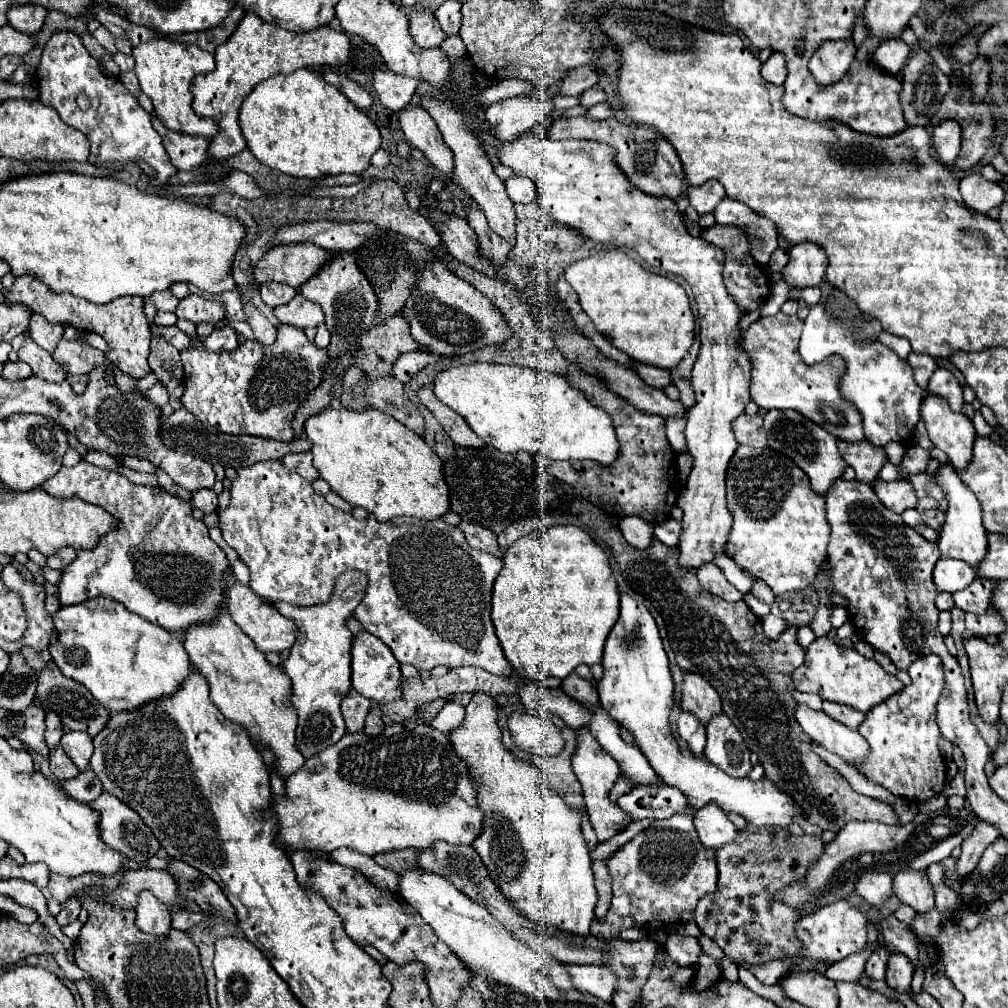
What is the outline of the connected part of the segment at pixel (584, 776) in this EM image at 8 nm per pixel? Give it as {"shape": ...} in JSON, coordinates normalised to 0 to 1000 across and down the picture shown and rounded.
{"shape":[[[575,721],[571,725],[571,731],[573,731],[573,739],[571,739],[571,745],[567,751],[567,763],[569,763],[569,767],[577,779],[577,787],[579,787],[579,795],[581,795],[581,807],[583,807],[585,816],[593,828],[593,834],[603,834],[611,826],[619,824],[621,818],[627,814],[627,811],[623,807],[617,807],[617,803],[613,803],[613,799],[603,793],[603,785],[607,783],[607,779],[615,767],[615,761],[597,743],[597,739],[591,735],[591,731],[585,727],[585,723]]]}

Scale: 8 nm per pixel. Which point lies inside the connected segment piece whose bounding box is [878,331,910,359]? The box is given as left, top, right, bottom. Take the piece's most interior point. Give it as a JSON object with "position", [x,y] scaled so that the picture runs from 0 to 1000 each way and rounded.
{"position":[892,342]}

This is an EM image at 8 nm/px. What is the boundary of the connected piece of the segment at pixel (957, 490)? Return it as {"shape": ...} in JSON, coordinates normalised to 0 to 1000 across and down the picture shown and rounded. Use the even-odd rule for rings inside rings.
{"shape":[[[933,459],[933,463],[929,465],[929,469],[925,473],[927,473],[929,481],[935,483],[937,495],[940,497],[938,519],[933,525],[933,533],[931,533],[933,551],[944,553],[944,555],[954,555],[954,557],[962,559],[964,563],[968,563],[968,559],[974,557],[974,553],[978,551],[978,525],[974,521],[970,495],[966,493],[966,489],[962,489],[960,481],[954,479],[954,475],[950,473],[948,465],[942,459]]]}

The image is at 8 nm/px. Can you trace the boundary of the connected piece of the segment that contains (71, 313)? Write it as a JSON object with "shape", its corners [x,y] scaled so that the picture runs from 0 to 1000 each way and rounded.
{"shape":[[[16,275],[12,289],[8,289],[8,299],[28,303],[36,311],[44,313],[48,320],[71,322],[75,326],[85,326],[85,328],[93,328],[93,330],[101,332],[109,342],[105,356],[109,360],[117,362],[117,366],[121,366],[125,372],[139,376],[149,370],[147,356],[145,356],[149,352],[149,322],[145,320],[145,314],[141,309],[141,303],[143,303],[141,295],[123,293],[105,303],[95,303],[95,301],[83,299],[83,295],[75,295],[71,291],[54,293],[54,291],[50,291],[50,287],[46,287],[46,283],[42,283],[40,279],[34,279],[34,275]]]}

